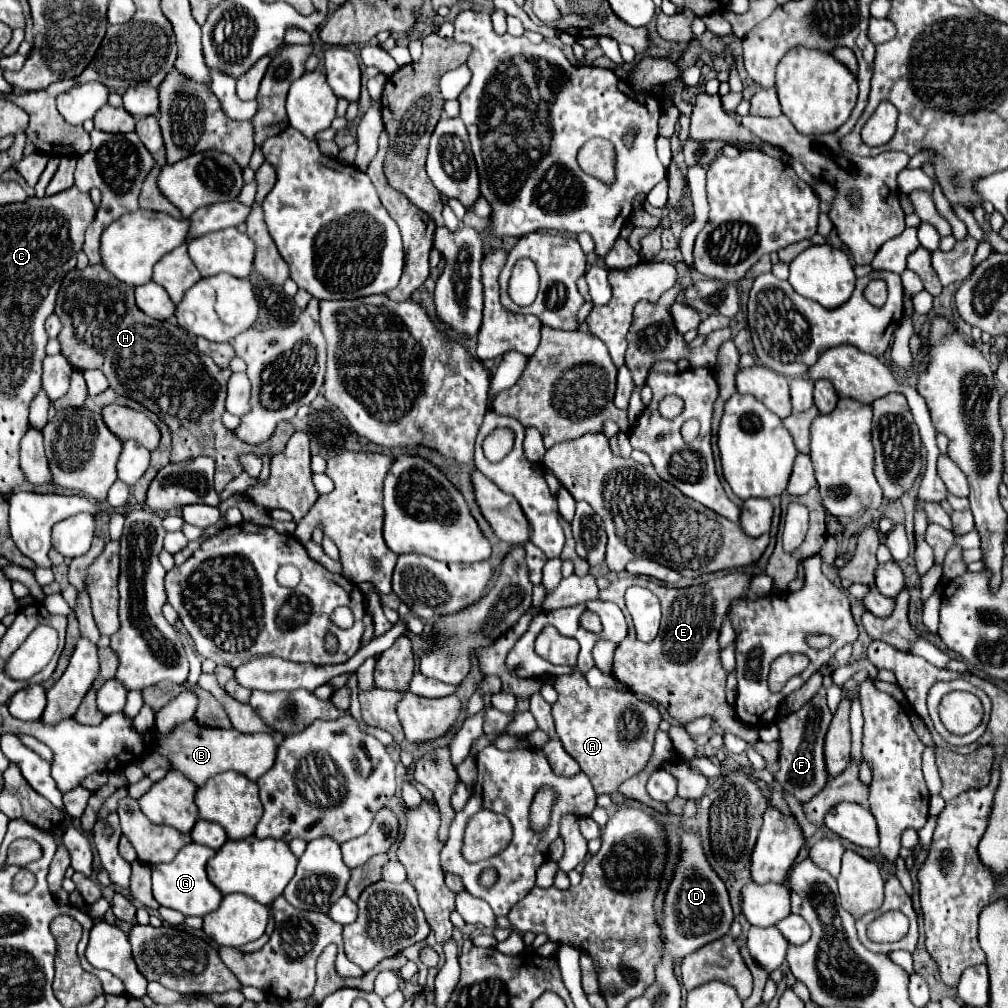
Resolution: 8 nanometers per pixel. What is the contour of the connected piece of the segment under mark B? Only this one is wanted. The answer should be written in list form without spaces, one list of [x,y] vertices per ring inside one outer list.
[[[191,719],[185,725],[179,725],[173,735],[159,739],[155,749],[171,759],[173,769],[185,773],[185,777],[189,777],[195,785],[201,787],[207,779],[223,771],[237,771],[251,781],[257,781],[273,767],[277,757],[277,745],[279,741],[269,733],[245,735],[235,729],[205,729]]]

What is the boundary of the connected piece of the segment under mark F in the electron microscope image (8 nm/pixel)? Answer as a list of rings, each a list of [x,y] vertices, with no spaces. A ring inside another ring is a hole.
[[[825,687],[819,689],[819,693],[797,713],[791,713],[789,717],[781,719],[777,723],[781,737],[781,753],[779,753],[779,771],[775,773],[775,781],[779,787],[795,795],[799,801],[807,803],[811,801],[827,783],[829,775],[823,763],[823,739],[831,723],[831,713],[825,703]]]

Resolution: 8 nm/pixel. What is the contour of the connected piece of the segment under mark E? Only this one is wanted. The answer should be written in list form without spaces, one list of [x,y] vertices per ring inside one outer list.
[[[725,573],[701,585],[691,585],[683,589],[673,589],[665,585],[655,585],[655,581],[647,581],[653,593],[657,593],[663,607],[663,621],[655,641],[648,643],[637,641],[633,621],[627,611],[624,595],[627,587],[639,585],[639,577],[627,577],[613,581],[607,589],[601,591],[601,599],[617,603],[627,619],[629,633],[621,645],[617,645],[615,661],[613,661],[613,677],[623,683],[627,689],[643,695],[657,705],[663,705],[669,715],[679,721],[681,727],[673,727],[669,731],[669,739],[677,755],[685,761],[695,757],[695,743],[685,731],[685,725],[697,717],[713,717],[713,721],[725,731],[733,733],[747,743],[753,744],[759,739],[758,729],[745,725],[735,717],[735,709],[727,705],[725,671],[721,667],[719,657],[719,627],[727,615],[727,609],[733,599],[741,597],[751,583],[751,575],[747,573]]]

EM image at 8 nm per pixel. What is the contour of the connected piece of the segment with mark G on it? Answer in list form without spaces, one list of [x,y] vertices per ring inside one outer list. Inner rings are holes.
[[[191,843],[185,849],[181,849],[181,853],[177,853],[177,857],[171,863],[151,865],[153,897],[157,899],[157,903],[163,907],[171,907],[183,913],[185,917],[189,915],[205,917],[207,913],[215,911],[223,901],[223,893],[207,879],[207,873],[205,873],[205,865],[213,855],[215,855],[215,849]]]

